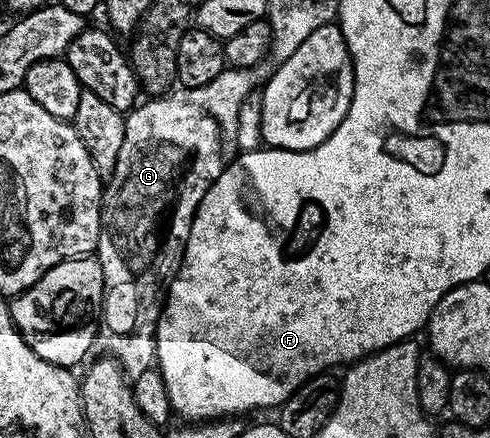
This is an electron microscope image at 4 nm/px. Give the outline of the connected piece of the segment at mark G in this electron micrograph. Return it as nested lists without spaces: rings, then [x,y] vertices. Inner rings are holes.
[[[265,66],[255,68],[231,68],[226,67],[224,72],[215,78],[215,82],[207,82],[207,86],[198,88],[174,87],[163,96],[146,99],[146,104],[138,103],[125,116],[125,133],[123,134],[123,146],[119,146],[119,162],[115,162],[115,170],[104,181],[101,194],[101,233],[97,243],[96,258],[101,263],[103,270],[103,298],[101,299],[101,318],[97,329],[97,340],[106,348],[108,355],[121,365],[130,381],[139,378],[143,370],[154,367],[157,363],[157,323],[161,317],[161,309],[165,307],[165,297],[169,291],[169,284],[177,276],[177,271],[181,268],[181,263],[185,257],[185,247],[187,238],[191,234],[191,222],[197,213],[199,202],[211,190],[215,178],[223,174],[223,170],[229,165],[229,161],[238,155],[237,135],[239,134],[239,106],[254,95],[253,87],[264,85],[271,75],[270,69]]]

